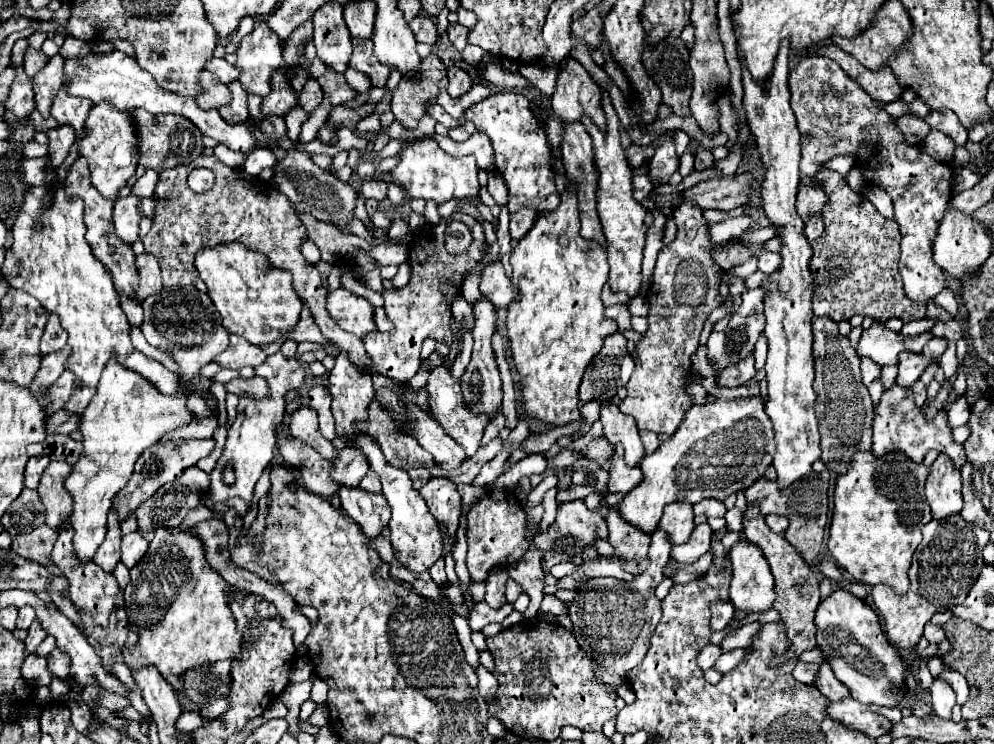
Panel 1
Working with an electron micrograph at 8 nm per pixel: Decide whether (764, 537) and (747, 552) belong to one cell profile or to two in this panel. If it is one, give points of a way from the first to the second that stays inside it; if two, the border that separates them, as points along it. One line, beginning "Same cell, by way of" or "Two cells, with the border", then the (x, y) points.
Two cells, with the border (743, 537), (752, 542), (752, 544), (757, 544), (762, 549), (770, 565), (770, 570), (775, 580), (775, 600), (772, 608)

